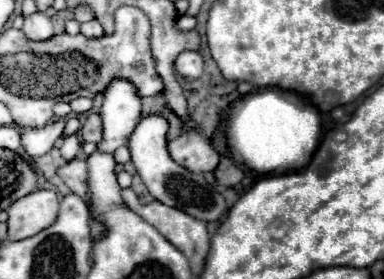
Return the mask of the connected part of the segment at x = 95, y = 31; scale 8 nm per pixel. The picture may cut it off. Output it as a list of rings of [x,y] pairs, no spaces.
[[[89,20],[89,22],[81,24],[81,34],[87,38],[99,38],[99,36],[103,36],[103,28],[99,26],[97,20]]]

